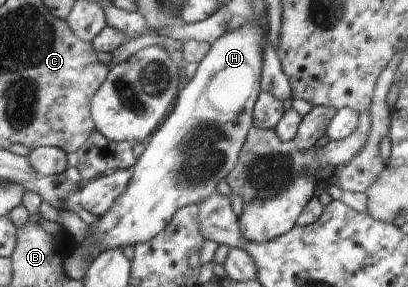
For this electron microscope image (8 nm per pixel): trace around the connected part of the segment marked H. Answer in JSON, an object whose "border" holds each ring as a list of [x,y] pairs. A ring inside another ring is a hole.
{"border":[[[249,22],[237,30],[225,32],[210,45],[209,52],[198,63],[195,76],[186,82],[184,88],[180,88],[171,114],[145,142],[145,151],[132,167],[133,176],[125,192],[105,216],[100,216],[89,226],[89,234],[84,242],[93,248],[87,252],[87,262],[92,262],[103,250],[124,250],[125,246],[135,247],[135,244],[149,242],[169,225],[178,209],[189,204],[198,205],[201,200],[211,196],[219,182],[235,168],[249,130],[254,126],[253,108],[261,92],[263,42],[269,42],[267,35],[263,34],[259,22]]]}

